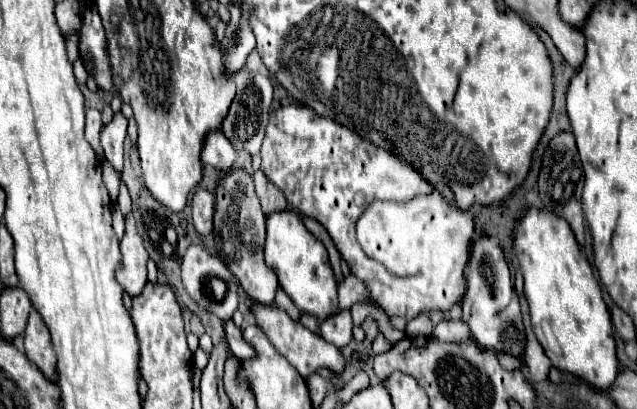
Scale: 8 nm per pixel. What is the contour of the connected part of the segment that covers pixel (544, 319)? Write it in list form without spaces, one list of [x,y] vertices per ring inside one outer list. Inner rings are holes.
[[[528,209],[524,217],[516,223],[512,231],[512,251],[518,259],[524,277],[524,293],[530,307],[530,319],[534,335],[550,357],[552,365],[564,373],[572,373],[582,381],[592,383],[596,389],[608,389],[618,375],[618,359],[616,359],[616,343],[612,337],[612,319],[608,307],[602,299],[600,285],[592,273],[588,259],[582,255],[574,233],[566,219],[558,219],[548,211]]]

